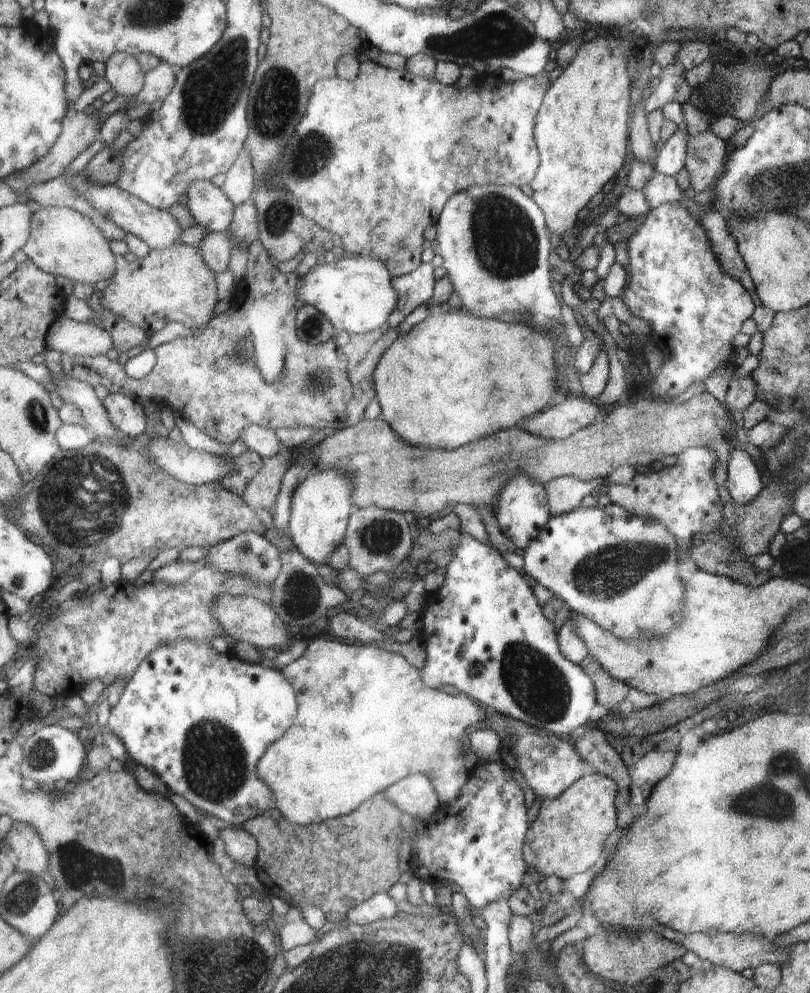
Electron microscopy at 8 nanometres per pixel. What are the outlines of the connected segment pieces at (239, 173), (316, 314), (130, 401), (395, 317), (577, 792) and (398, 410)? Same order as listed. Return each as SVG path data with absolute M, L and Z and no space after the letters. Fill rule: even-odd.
M246 147L238 153L236 164L226 174L227 179L223 189L228 193L236 206L244 204L253 194L255 172L251 163L251 156Z
M312 305L298 306L295 320L300 324L300 340L312 346L328 342L336 332L331 321Z
M109 393L103 400L108 414L124 437L149 433L149 415L139 400L124 393Z
M424 263L406 276L392 279L399 298L395 310L391 312L389 328L398 326L413 310L428 302L436 282L433 271L430 263Z
M594 772L582 775L558 798L545 798L532 824L530 848L537 863L533 870L542 877L555 875L562 880L573 874L598 867L605 854L606 840L616 828L616 784L611 778Z
M459 310L436 311L414 325L410 332L400 334L379 360L373 377L375 396L381 408L380 418L395 429L404 443L413 447L460 448L490 436L500 428L510 428L520 418L528 418L546 406L546 396L554 394L556 384L552 354L552 340L524 324L488 318L476 320L471 313ZM458 410L464 410L464 428L458 428Z

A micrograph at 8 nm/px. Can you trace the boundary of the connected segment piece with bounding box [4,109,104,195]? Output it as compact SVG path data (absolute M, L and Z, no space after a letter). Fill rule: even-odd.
M75 109L69 110L66 118L63 120L63 134L60 135L59 142L52 148L51 154L39 160L34 166L27 171L22 171L16 175L12 175L6 181L18 194L25 193L32 185L59 179L64 176L64 172L72 166L72 162L82 156L98 138L98 134L102 134L102 126L100 124L99 115L94 112L91 115L84 112L77 112Z

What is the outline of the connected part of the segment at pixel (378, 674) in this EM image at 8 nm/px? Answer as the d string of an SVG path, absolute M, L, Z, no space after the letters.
M324 633L322 636L310 640L306 652L300 658L283 667L281 671L285 676L288 676L295 692L300 692L300 720L296 720L296 728L292 728L292 732L288 732L288 736L284 736L284 740L280 740L280 744L272 744L272 748L268 748L268 756L264 756L264 764L258 763L257 773L273 790L273 797L276 800L275 809L280 811L290 822L298 825L308 825L348 814L348 812L356 810L364 800L374 796L376 792L384 792L390 784L394 784L396 780L400 780L400 778L404 778L412 772L414 774L424 774L432 780L432 786L436 790L442 807L458 798L460 786L464 786L466 780L469 780L469 778L466 778L468 772L466 772L464 762L462 762L460 738L470 724L474 725L474 722L485 720L489 713L486 708L476 706L472 700L468 702L468 698L464 694L450 695L442 690L434 690L430 685L425 684L421 672L418 672L414 666L410 666L406 662L406 658L400 653L393 653L374 645L344 644L344 642L338 642L337 639L334 640Z

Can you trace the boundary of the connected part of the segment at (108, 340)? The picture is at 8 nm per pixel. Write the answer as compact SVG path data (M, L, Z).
M66 314L50 327L47 348L74 356L99 357L109 355L117 346L112 334L101 326L74 320Z

